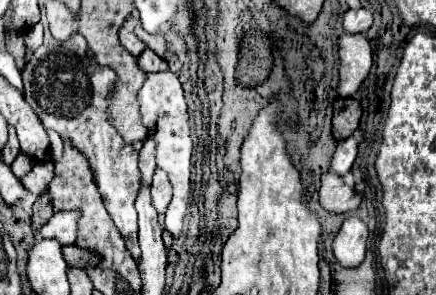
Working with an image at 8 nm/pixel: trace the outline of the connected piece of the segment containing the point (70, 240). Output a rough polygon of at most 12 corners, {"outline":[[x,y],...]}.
{"outline":[[78,211],[54,213],[40,229],[46,239],[74,245]]}

